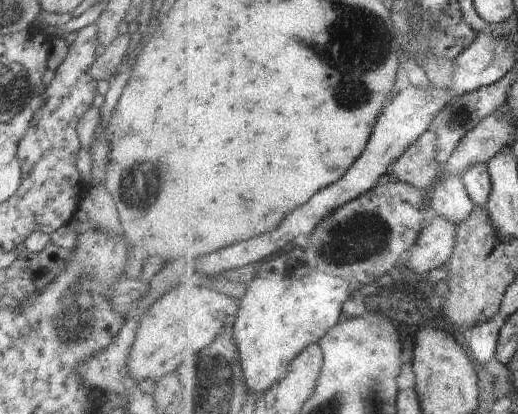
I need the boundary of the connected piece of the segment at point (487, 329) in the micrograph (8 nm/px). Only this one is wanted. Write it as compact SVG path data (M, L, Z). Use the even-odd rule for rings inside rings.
M493 319L473 329L467 341L472 358L484 365L490 364L495 354L497 355L501 332L502 328L499 328L499 324Z

